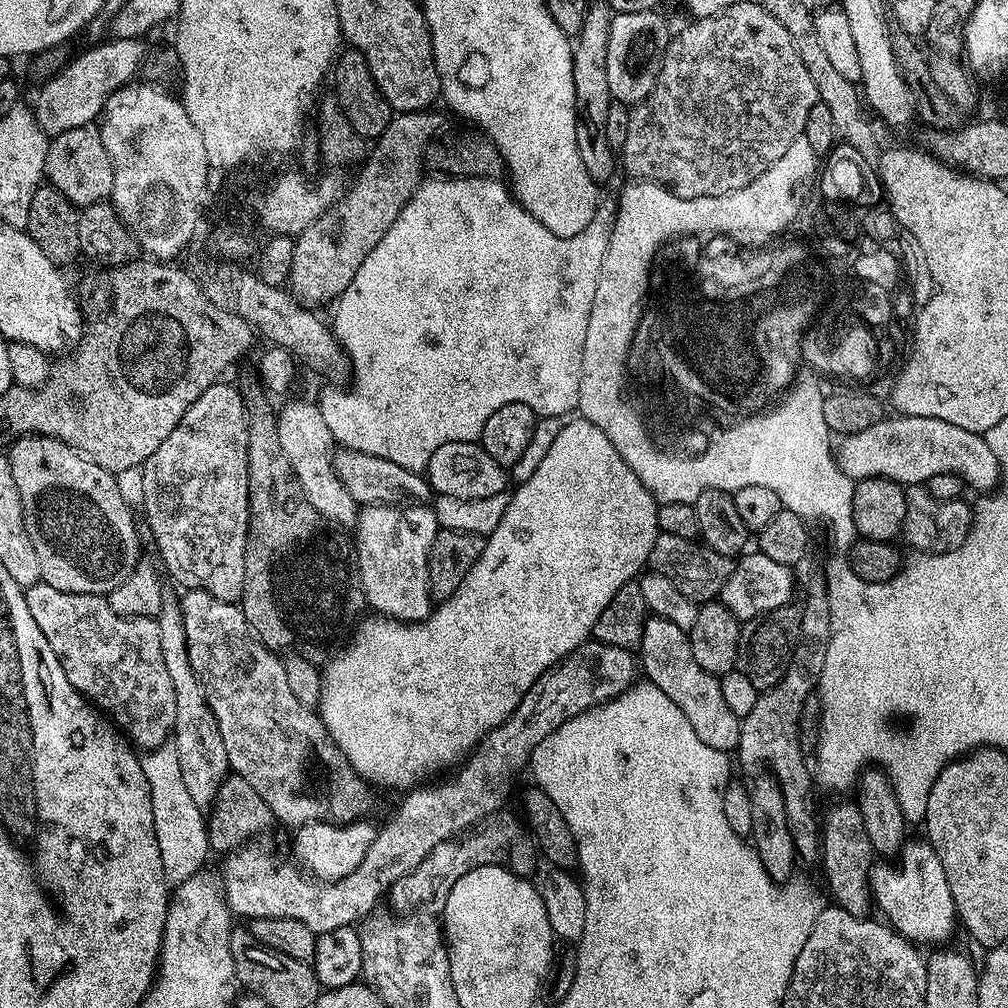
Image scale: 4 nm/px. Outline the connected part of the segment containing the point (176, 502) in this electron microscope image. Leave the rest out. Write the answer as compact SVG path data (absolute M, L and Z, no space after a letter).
M217 382L210 386L210 390L202 390L198 402L182 414L182 422L170 430L170 435L162 441L162 446L150 454L150 458L144 461L140 476L140 492L144 495L144 516L148 519L148 528L152 531L152 538L156 542L156 548L164 559L164 566L169 574L181 584L184 590L196 589L212 594L214 598L222 599L226 603L236 604L244 589L246 578L246 546L248 545L248 455L246 454L246 442L248 441L248 415L244 399L239 387L235 383L224 384Z

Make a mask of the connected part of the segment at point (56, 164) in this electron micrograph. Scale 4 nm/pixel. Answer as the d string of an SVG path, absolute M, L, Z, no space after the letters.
M95 123L74 126L62 134L51 137L44 174L47 183L58 189L72 204L83 206L107 201L114 186L112 159L102 142L102 134Z

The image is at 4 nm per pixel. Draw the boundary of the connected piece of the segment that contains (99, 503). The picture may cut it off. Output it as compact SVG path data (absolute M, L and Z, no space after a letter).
M22 436L6 453L21 495L26 533L37 554L40 580L54 590L107 594L127 578L140 556L136 524L115 475L49 436Z

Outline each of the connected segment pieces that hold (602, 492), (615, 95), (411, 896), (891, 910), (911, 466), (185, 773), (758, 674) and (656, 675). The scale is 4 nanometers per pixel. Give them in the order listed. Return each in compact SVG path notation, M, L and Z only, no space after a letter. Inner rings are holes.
M583 418L572 419L561 427L558 438L554 438L550 450L546 450L546 458L538 462L538 470L534 470L530 478L521 480L515 485L516 493L513 491L508 497L506 514L502 514L502 522L498 522L496 529L487 536L478 562L470 566L470 574L462 578L462 586L454 590L451 598L439 601L433 607L432 613L422 622L394 620L381 614L365 615L363 617L365 620L355 625L350 643L341 647L333 655L337 656L323 665L325 668L322 668L318 693L320 720L328 728L333 742L349 760L350 766L369 785L382 784L386 788L411 790L429 778L439 777L455 769L475 749L486 733L510 718L510 714L520 705L530 686L538 682L542 673L551 670L592 636L594 622L598 622L598 614L602 614L602 610L610 606L610 598L614 598L614 594L618 594L622 586L633 583L645 571L650 550L654 550L654 542L661 534L658 526L658 502L650 494L650 490L646 490L638 474L634 474L634 470L626 466L622 454L614 450L614 442L610 442L610 438L606 438L606 434L602 434L602 430L594 426L594 422Z
M659 11L617 12L610 22L610 42L606 42L606 79L610 81L610 94L613 101L635 106L645 100L658 82L660 67L668 49L670 31L668 24L660 17Z
M512 816L496 819L485 819L467 834L434 846L434 850L430 850L430 854L426 854L426 858L418 862L415 870L394 881L388 896L393 904L391 907L400 914L443 913L444 900L450 898L454 882L458 882L458 878L465 876L471 868L478 866L497 864L518 876L531 877L531 872L536 868L538 849L529 829L521 821L520 825Z
M920 840L913 844L912 841L905 843L895 861L896 868L891 868L888 862L880 862L884 864L877 863L873 867L870 873L872 898L878 912L880 908L879 915L904 939L917 946L940 946L958 928L958 917L950 886L946 882L946 870L942 870L942 862L932 845Z
M899 414L893 417L893 420L881 418L867 430L858 430L858 434L850 434L839 441L834 452L836 461L853 482L881 476L890 478L895 484L924 486L930 478L934 478L934 474L954 474L969 489L977 488L980 494L991 493L995 489L992 487L1000 484L998 460L994 458L994 452L981 433L962 430L962 426L950 426L950 422L942 422L942 418L918 418Z
M172 594L165 595L158 623L160 625L160 637L162 638L162 650L166 658L166 670L170 670L170 682L174 682L174 702L176 703L174 747L178 754L178 770L182 770L182 782L186 782L186 790L190 793L194 806L198 806L201 810L208 810L211 809L212 803L216 801L216 795L222 786L222 782L230 775L225 743L222 742L218 722L215 720L214 714L211 713L200 683L196 679L196 674L191 668L190 658L187 656L186 630L183 629L183 611L180 609L176 596L174 598Z
M791 603L778 610L770 610L753 620L743 621L740 625L738 638L738 654L736 655L736 668L758 690L775 688L778 682L788 673L792 655L796 652L796 643L800 641L802 630L802 611Z
M649 615L642 630L642 642L638 649L638 664L646 675L647 683L658 686L682 714L686 714L686 722L690 722L690 730L706 742L717 754L735 753L740 746L741 717L730 710L726 698L722 695L720 677L711 676L698 661L694 659L694 650L690 650L690 638L674 622L666 622L666 618Z

